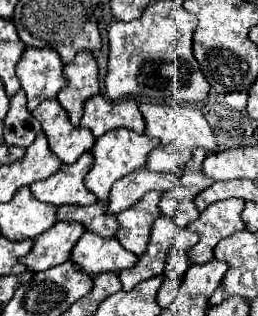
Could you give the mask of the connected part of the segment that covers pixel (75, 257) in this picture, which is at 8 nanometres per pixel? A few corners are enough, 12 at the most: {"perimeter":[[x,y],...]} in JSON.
{"perimeter":[[85,232],[71,260],[97,276],[133,268],[137,256],[117,238]]}

